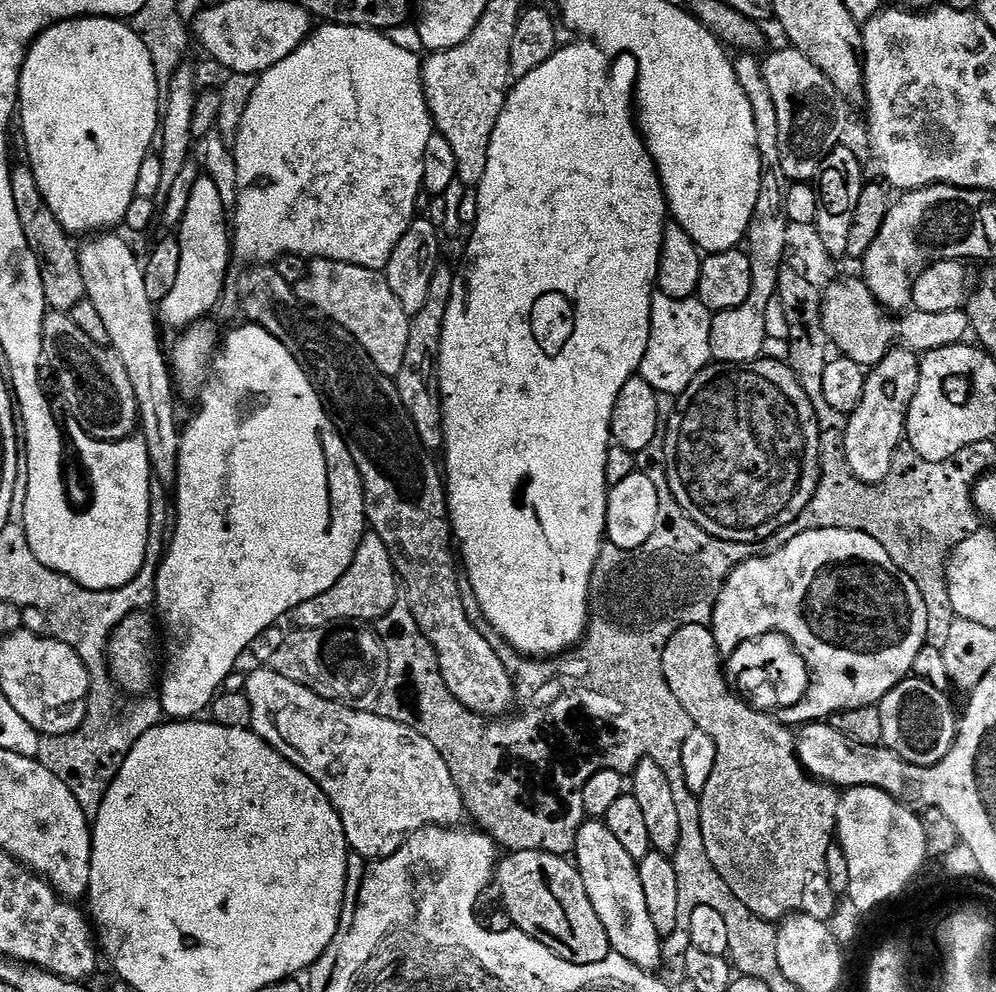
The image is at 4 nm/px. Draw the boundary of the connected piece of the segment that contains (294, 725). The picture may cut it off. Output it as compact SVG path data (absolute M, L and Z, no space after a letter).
M260 666L255 670L257 672L249 678L248 688L246 687L248 705L252 711L251 731L261 736L279 756L286 758L298 770L302 770L302 774L306 774L311 778L311 780L324 791L326 798L330 798L334 810L340 816L340 821L344 827L344 837L348 840L348 847L355 855L363 856L365 861L368 862L384 860L387 856L393 856L393 854L402 847L408 837L415 836L416 833L423 832L429 826L432 826L428 824L440 824L436 826L456 826L456 823L458 823L463 816L466 816L464 799L458 790L458 786L454 782L454 778L451 777L450 768L448 768L446 762L443 761L441 754L434 748L434 745L428 742L422 734L416 733L412 728L407 728L406 725L400 725L398 722L377 716L375 711L356 712L344 704L330 702L326 698L314 694L314 690L306 690L306 686L298 686L298 682L290 682L290 678L282 678L282 674L273 672L271 667Z

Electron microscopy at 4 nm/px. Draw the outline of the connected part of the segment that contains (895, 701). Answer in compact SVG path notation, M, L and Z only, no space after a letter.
M905 678L898 686L891 688L879 702L880 717L882 718L882 730L887 747L891 748L900 759L908 764L914 764L918 768L929 768L946 758L946 754L952 749L956 741L958 731L957 713L952 713L948 700L936 689L937 685L931 680L919 678Z

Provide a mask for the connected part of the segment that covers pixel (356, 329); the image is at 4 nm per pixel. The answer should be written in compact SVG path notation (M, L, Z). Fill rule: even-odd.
M312 260L307 265L304 280L295 285L294 291L301 304L319 312L321 316L331 320L337 328L351 336L381 376L395 378L399 374L410 337L411 319L406 314L406 310L402 310L402 304L394 298L394 292L388 285L388 277L383 271L375 272L369 268L333 260Z

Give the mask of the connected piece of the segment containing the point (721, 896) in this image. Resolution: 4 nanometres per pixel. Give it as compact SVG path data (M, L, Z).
M688 814L688 822L682 828L677 850L670 856L678 878L678 898L692 908L714 906L714 910L718 910L718 915L726 921L726 931L730 934L727 959L740 976L746 976L750 950L752 950L752 946L756 946L756 940L752 940L752 938L748 940L748 932L752 928L748 926L746 920L750 918L750 924L752 924L752 919L756 915L750 910L746 910L746 906L742 906L742 902L738 902L738 898L734 898L730 886L726 886L726 882L722 882L722 874L718 874L718 870L714 870L714 862L710 862L710 854L706 854L706 842L702 842L700 814Z

